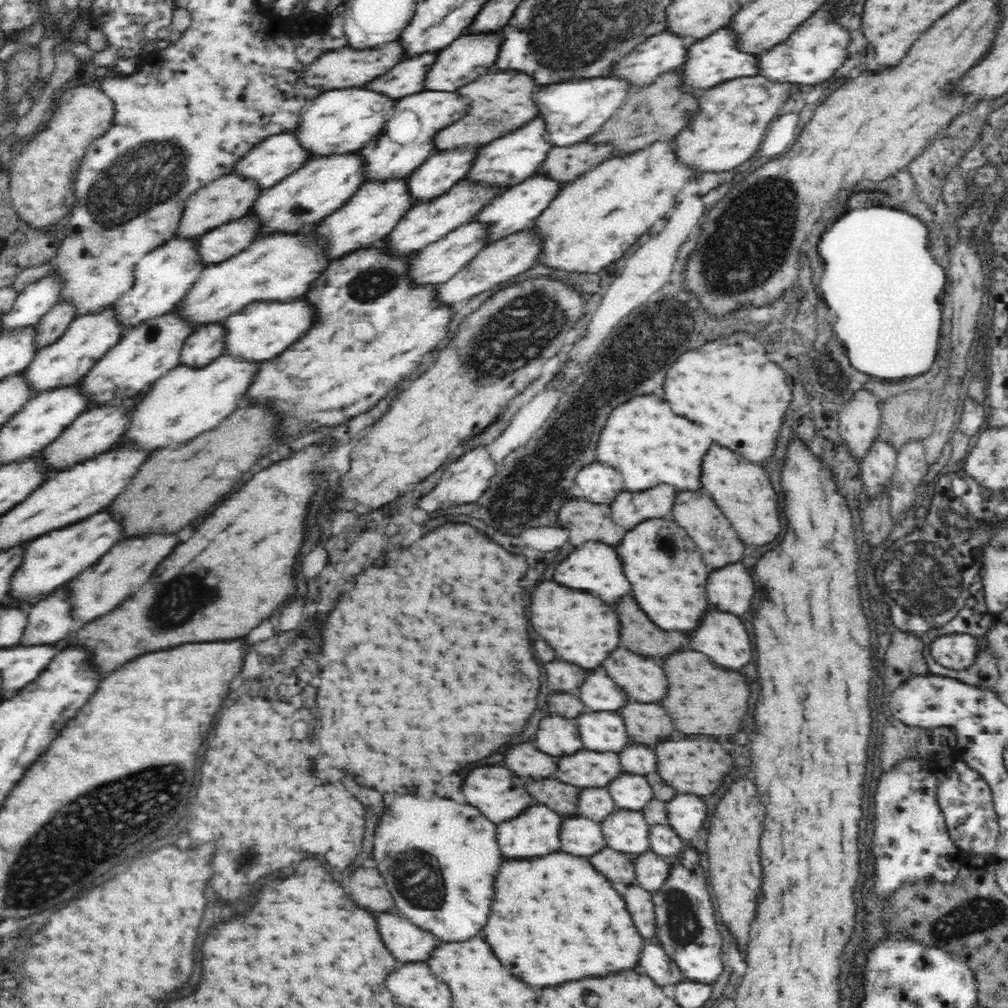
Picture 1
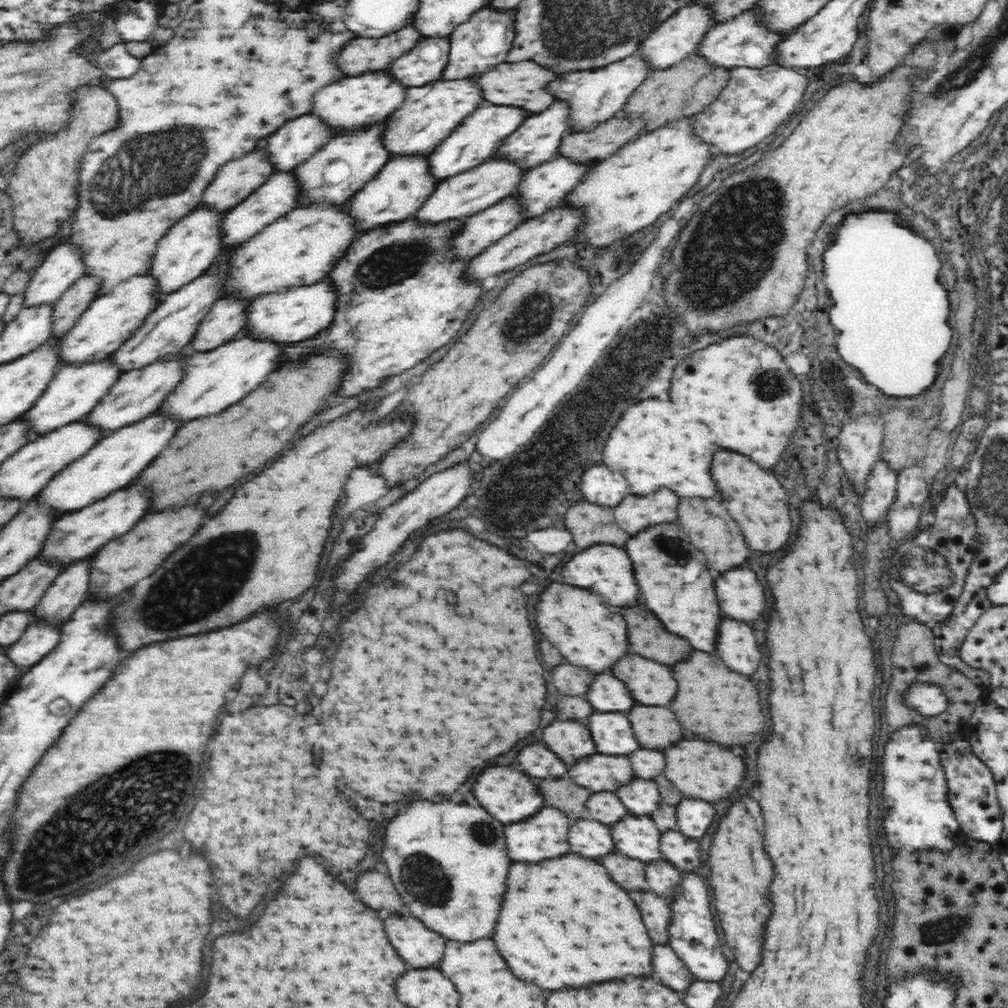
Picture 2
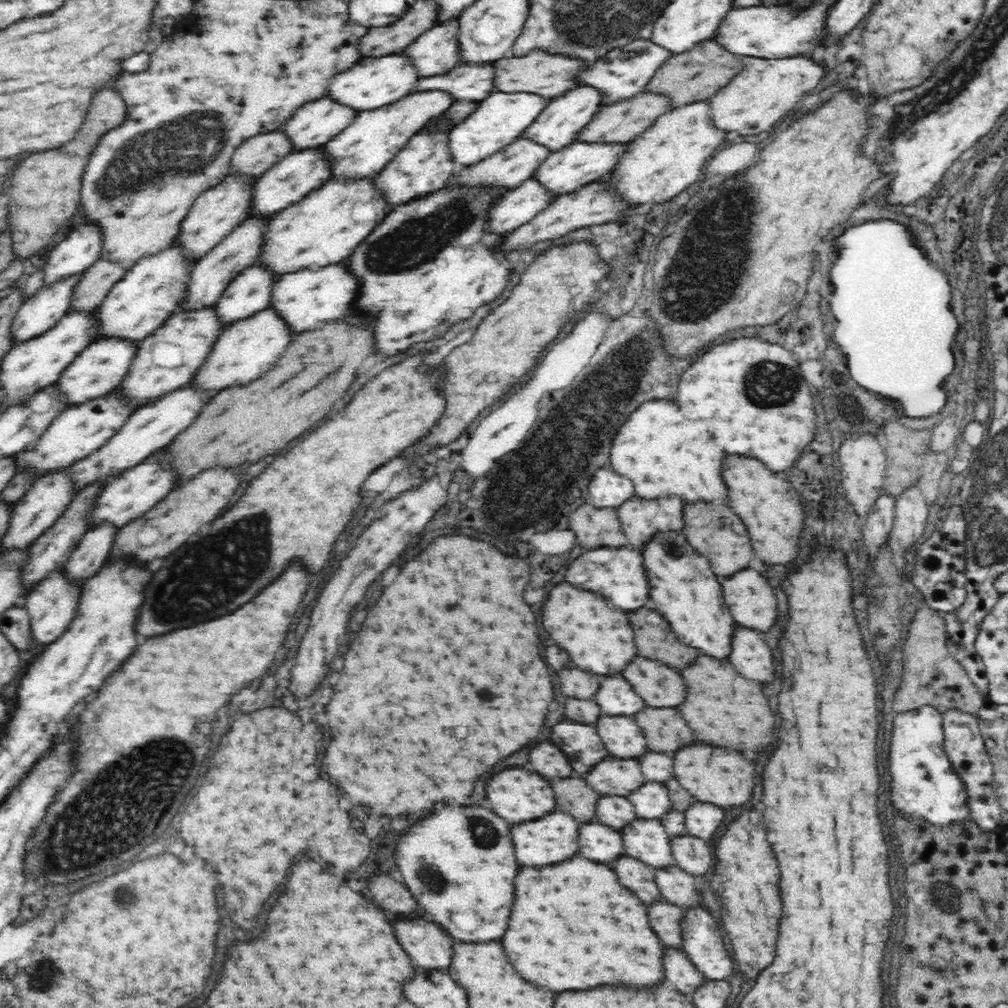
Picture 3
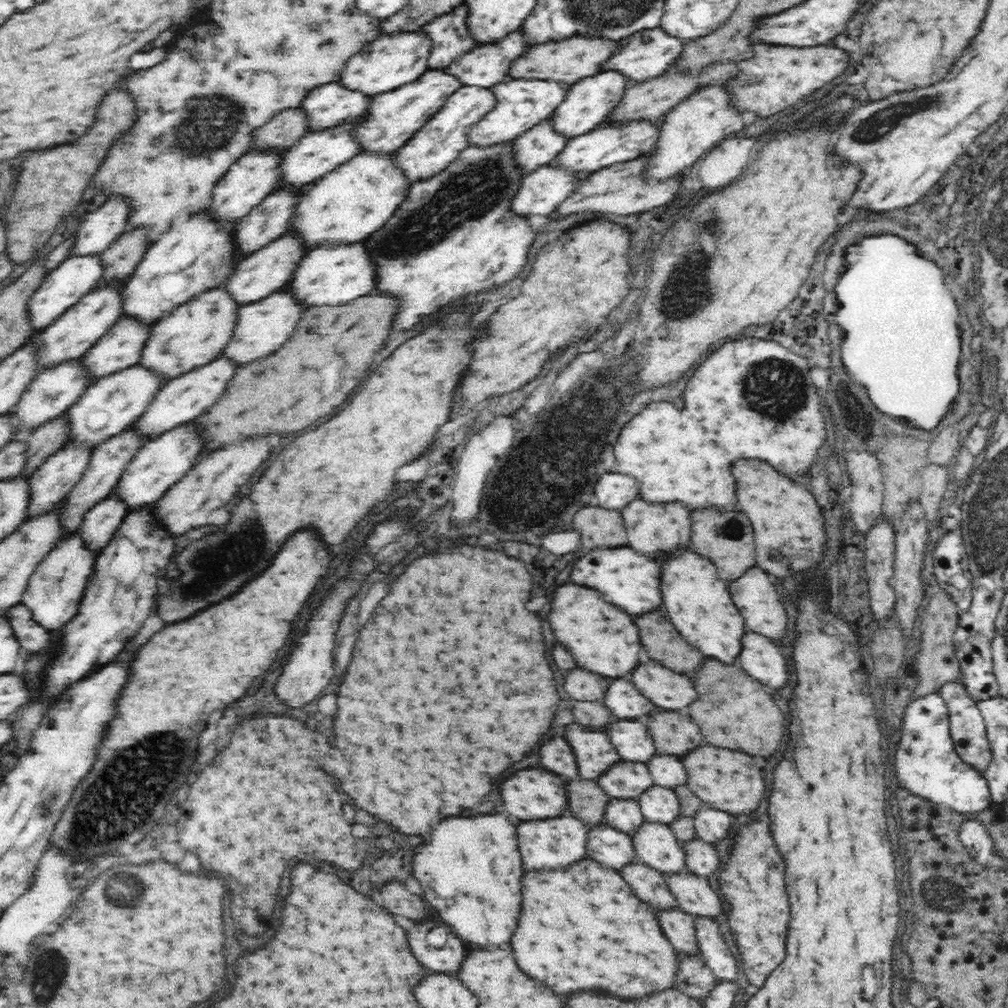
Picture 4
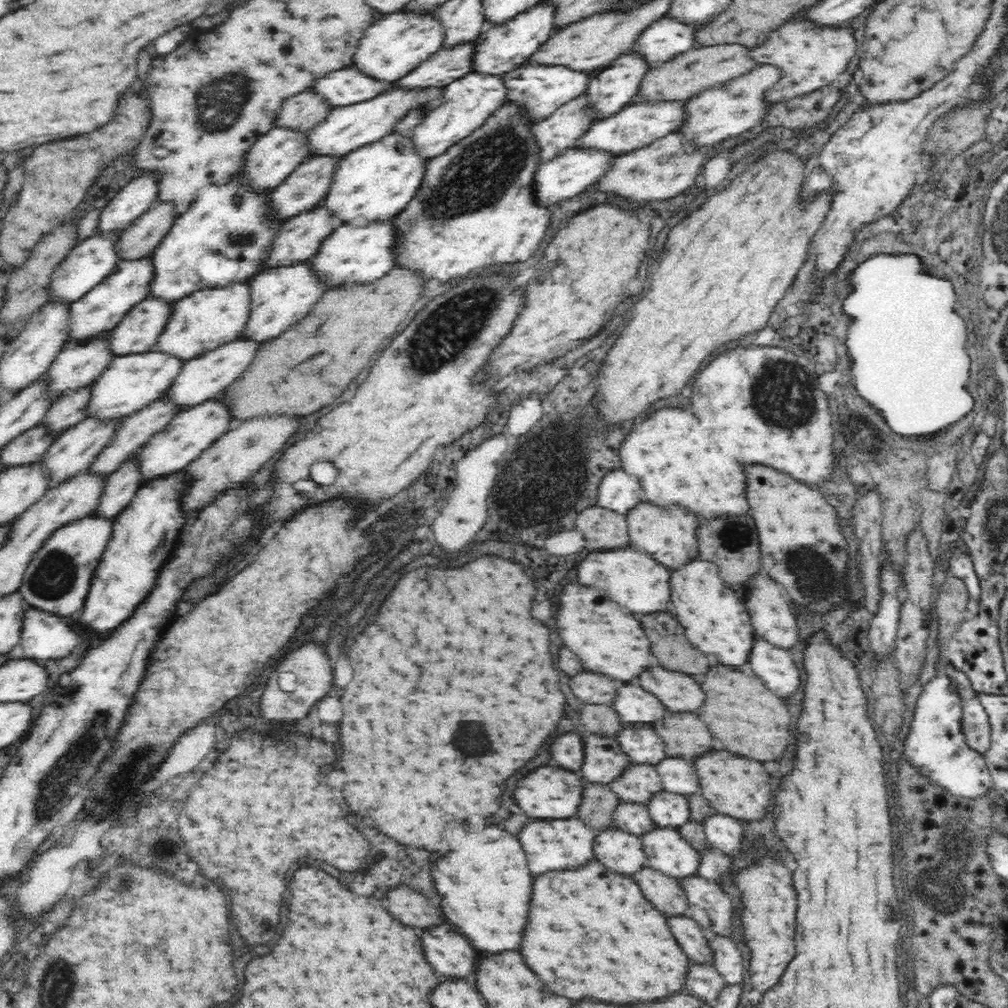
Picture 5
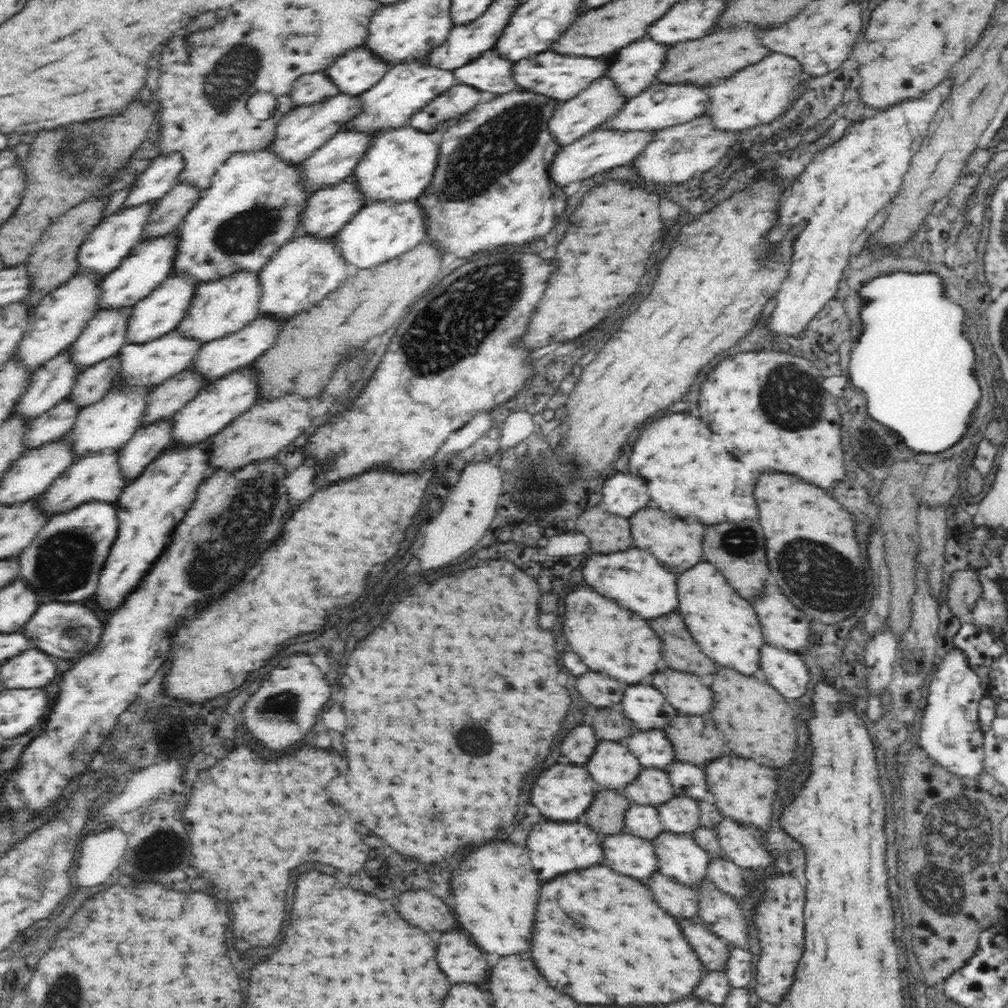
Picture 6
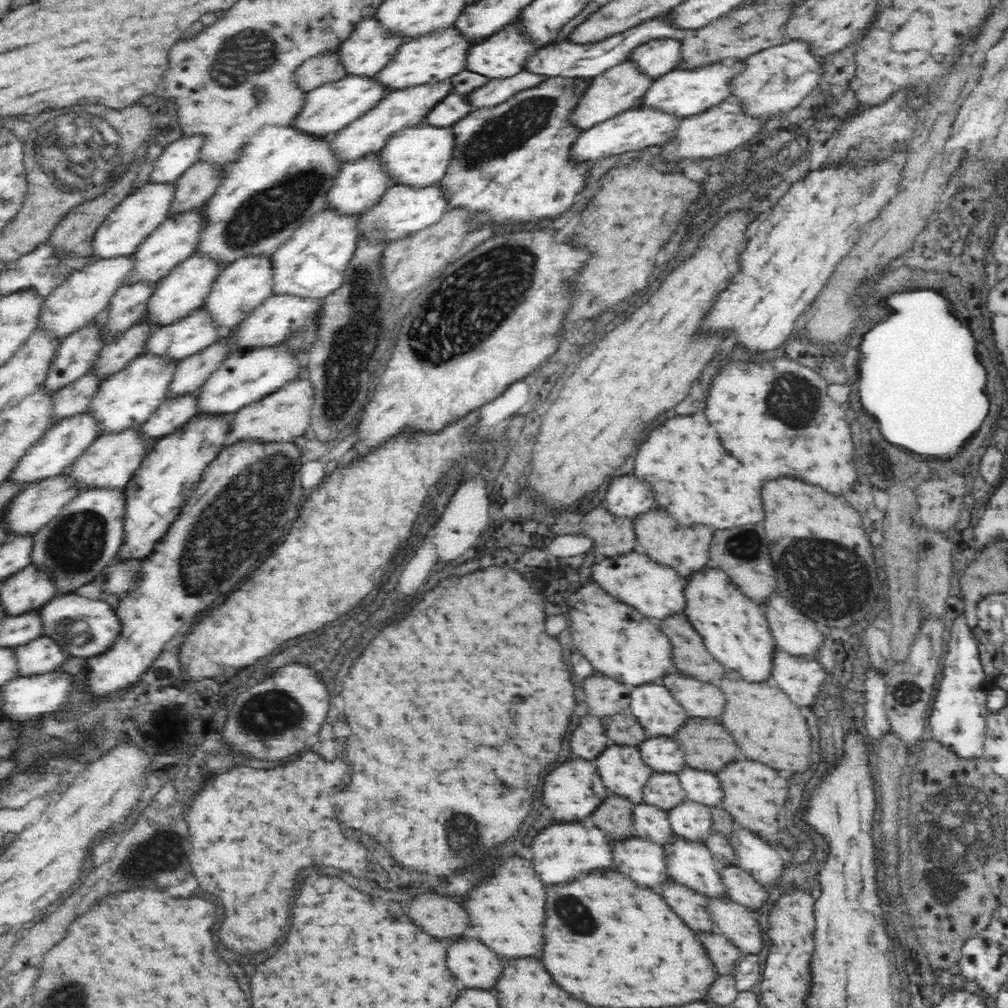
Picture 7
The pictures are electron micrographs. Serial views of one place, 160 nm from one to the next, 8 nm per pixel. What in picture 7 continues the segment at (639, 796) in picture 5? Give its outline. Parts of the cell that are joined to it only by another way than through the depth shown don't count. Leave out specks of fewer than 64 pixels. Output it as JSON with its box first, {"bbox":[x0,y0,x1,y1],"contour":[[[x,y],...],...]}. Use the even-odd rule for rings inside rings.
{"bbox":[643,774,688,812],"contour":[[[654,774],[645,790],[643,802],[667,812],[688,799],[676,774]]]}

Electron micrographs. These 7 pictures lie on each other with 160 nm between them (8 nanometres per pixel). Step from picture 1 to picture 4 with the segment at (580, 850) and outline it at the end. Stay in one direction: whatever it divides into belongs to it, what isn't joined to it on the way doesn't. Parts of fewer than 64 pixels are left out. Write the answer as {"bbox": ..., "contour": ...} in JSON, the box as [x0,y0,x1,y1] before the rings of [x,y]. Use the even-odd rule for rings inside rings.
{"bbox":[588,828,636,870],"contour":[[[614,828],[592,830],[588,836],[588,856],[612,870],[630,866],[636,862],[632,838]]]}

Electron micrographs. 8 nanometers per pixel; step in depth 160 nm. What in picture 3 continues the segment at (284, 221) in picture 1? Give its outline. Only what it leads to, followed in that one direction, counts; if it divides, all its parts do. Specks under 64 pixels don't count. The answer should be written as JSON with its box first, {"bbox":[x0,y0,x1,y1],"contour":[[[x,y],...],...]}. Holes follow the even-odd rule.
{"bbox":[324,89,454,177],"contour":[[[414,89],[389,105],[361,110],[348,128],[324,146],[333,162],[332,177],[376,177],[408,145],[412,136],[446,112],[454,101],[454,95],[446,89]]]}

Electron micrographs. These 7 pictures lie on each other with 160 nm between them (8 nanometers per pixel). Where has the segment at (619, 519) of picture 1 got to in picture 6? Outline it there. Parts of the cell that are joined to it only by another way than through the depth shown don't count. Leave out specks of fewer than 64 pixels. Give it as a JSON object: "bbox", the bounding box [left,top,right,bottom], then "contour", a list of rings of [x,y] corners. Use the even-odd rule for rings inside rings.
{"bbox":[630,508,706,574],"contour":[[[646,508],[642,512],[636,512],[630,518],[630,526],[632,526],[632,536],[638,548],[652,552],[664,568],[670,568],[676,574],[682,574],[690,568],[694,568],[698,562],[702,562],[702,544],[704,544],[704,532],[706,526],[700,524],[698,520],[692,522],[682,522],[680,518],[666,514],[658,508]]]}

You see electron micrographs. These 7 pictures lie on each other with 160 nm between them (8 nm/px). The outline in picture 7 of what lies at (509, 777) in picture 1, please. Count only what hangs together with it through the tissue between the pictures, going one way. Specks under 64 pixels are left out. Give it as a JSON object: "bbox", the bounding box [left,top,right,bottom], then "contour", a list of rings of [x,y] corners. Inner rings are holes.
{"bbox":[544,760,608,820],"contour":[[[572,760],[558,766],[544,784],[544,802],[558,820],[582,820],[590,816],[608,796],[606,786],[590,760]]]}

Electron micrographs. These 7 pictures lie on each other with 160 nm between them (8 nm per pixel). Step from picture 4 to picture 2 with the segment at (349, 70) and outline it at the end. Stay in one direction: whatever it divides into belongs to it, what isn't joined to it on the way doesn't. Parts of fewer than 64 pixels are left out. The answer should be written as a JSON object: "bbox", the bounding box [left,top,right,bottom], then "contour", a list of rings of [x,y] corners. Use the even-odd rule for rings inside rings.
{"bbox":[312,69,407,135],"contour":[[[389,69],[346,75],[318,91],[314,96],[312,111],[334,127],[335,135],[341,135],[343,132],[350,132],[350,129],[386,119],[405,103],[407,87]]]}

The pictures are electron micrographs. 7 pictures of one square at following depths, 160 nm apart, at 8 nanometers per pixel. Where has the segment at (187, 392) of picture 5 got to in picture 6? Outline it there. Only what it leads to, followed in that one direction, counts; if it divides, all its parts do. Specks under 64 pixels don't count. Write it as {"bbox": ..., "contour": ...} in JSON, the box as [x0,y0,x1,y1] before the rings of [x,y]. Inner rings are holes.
{"bbox":[193,312,285,381],"contour":[[[259,312],[244,328],[203,343],[198,356],[194,356],[193,366],[204,375],[204,379],[211,381],[242,365],[254,363],[259,356],[276,344],[277,334],[280,334],[285,321],[273,313]]]}

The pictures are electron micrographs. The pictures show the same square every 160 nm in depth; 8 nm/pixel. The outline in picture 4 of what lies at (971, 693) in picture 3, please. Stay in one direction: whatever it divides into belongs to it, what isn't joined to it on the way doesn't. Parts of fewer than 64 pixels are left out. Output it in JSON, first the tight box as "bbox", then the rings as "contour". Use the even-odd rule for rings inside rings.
{"bbox":[909,589,961,701],"contour":[[[945,589],[938,590],[932,598],[925,601],[924,609],[920,615],[918,627],[920,634],[920,649],[912,662],[918,685],[909,696],[911,701],[917,700],[926,694],[940,692],[946,682],[959,680],[961,682],[960,664],[956,657],[956,648],[953,646],[954,631],[959,626],[960,610],[958,602]]]}

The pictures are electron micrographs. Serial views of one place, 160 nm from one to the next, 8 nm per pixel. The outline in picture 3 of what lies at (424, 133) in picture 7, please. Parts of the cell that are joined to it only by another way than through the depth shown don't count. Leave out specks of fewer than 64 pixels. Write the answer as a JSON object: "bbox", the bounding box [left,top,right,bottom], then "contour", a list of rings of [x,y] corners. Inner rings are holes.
{"bbox":[258,176,393,277],"contour":[[[375,176],[363,177],[332,177],[318,190],[282,209],[270,218],[266,244],[258,261],[267,266],[279,277],[286,273],[296,272],[302,268],[320,267],[334,261],[348,260],[354,249],[386,218],[393,206],[387,200],[385,192],[378,188]]]}

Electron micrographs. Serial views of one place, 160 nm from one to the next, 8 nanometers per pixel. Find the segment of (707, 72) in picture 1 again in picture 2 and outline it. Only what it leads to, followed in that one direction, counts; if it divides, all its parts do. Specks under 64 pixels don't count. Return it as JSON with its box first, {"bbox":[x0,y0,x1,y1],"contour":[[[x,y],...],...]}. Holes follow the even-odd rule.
{"bbox":[697,6,787,69],"contour":[[[754,6],[729,21],[716,22],[706,33],[697,52],[708,57],[710,62],[730,69],[737,66],[762,68],[771,65],[778,58],[778,48],[787,34],[774,31],[762,20],[762,16],[764,9]]]}

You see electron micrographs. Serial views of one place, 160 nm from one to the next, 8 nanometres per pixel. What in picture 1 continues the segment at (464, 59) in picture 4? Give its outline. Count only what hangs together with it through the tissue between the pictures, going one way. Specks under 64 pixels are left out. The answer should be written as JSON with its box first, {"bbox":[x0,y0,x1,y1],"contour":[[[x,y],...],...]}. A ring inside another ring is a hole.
{"bbox":[360,88,470,180],"contour":[[[424,88],[422,91],[404,95],[397,100],[396,112],[390,115],[372,142],[360,152],[368,162],[366,180],[408,177],[420,168],[436,151],[435,139],[444,130],[462,120],[470,108],[470,100],[460,92],[436,91]]]}

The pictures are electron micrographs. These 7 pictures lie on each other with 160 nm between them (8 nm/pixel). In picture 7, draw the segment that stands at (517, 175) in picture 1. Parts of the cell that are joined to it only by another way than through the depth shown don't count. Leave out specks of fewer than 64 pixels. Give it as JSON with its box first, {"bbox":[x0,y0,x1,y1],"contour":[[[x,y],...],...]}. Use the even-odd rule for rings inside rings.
{"bbox":[629,37,682,80],"contour":[[[662,37],[637,46],[629,58],[636,61],[642,71],[656,80],[663,74],[678,68],[681,61],[681,48],[682,43],[678,39]]]}

